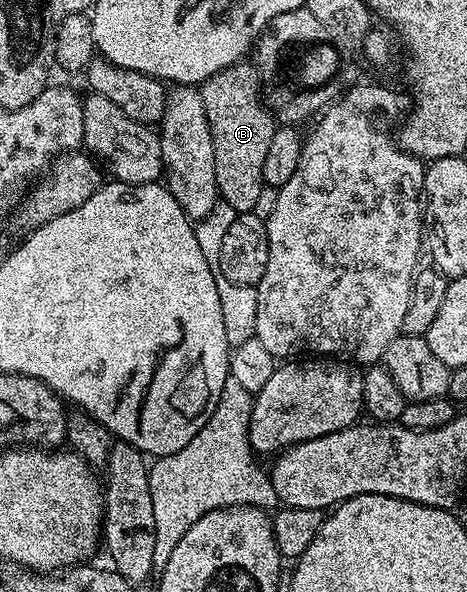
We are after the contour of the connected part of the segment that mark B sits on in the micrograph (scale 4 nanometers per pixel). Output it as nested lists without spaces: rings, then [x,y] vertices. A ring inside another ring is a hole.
[[[252,62],[232,64],[199,85],[202,106],[206,106],[206,118],[210,122],[210,138],[214,142],[216,191],[219,199],[229,203],[236,213],[253,211],[260,195],[266,191],[266,150],[270,150],[278,124],[266,104],[260,101],[260,87],[260,70]]]

